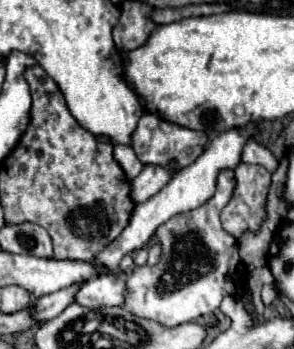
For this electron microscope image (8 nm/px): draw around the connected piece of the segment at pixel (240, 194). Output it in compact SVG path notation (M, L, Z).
M240 162L240 164L234 168L234 176L236 176L236 186L234 186L232 198L230 198L230 202L224 206L224 210L220 212L222 228L224 228L230 236L234 236L234 238L240 238L240 236L246 234L246 232L258 234L262 222L268 218L266 198L268 198L268 192L270 192L272 174L270 174L264 166Z

